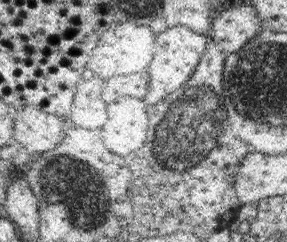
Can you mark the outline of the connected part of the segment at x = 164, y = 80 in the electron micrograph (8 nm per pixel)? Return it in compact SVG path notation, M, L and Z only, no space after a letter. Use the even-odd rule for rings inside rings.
M179 25L179 27L167 29L165 33L157 30L155 57L151 65L151 85L145 99L163 99L167 93L179 89L193 75L203 49L205 49L205 37L197 35L195 31L191 31L191 28Z

